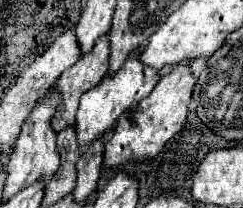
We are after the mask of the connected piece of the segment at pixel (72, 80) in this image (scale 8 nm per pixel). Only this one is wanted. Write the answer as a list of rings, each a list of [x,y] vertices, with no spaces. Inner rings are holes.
[[[108,34],[100,36],[92,48],[92,52],[84,54],[74,66],[70,66],[60,78],[56,88],[62,92],[62,106],[52,118],[52,128],[60,132],[68,124],[74,124],[74,116],[80,104],[80,96],[96,86],[104,74],[108,74],[108,60],[110,58],[110,40]]]

